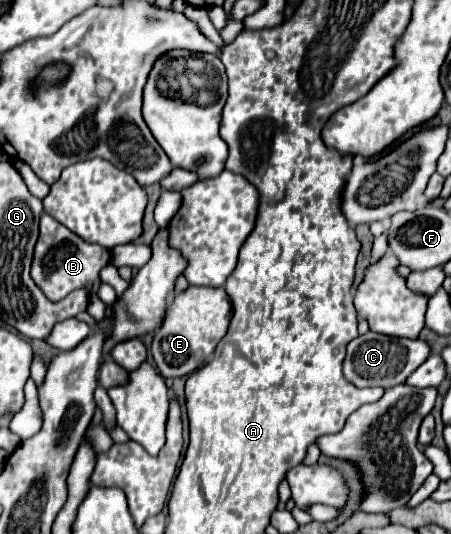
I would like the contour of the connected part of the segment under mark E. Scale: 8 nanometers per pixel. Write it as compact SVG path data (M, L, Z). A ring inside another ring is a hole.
M189 286L177 294L167 308L163 326L155 332L151 354L163 378L179 378L197 370L215 350L217 342L225 336L231 320L231 300L225 288L197 288Z

